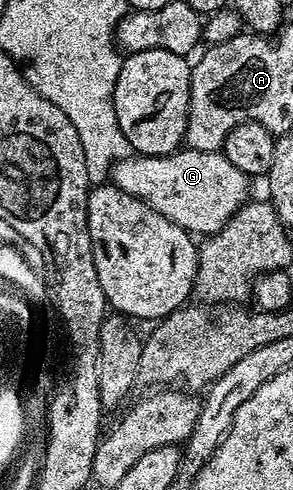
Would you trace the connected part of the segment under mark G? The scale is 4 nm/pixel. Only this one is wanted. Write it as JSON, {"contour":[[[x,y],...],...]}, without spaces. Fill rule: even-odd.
{"contour":[[[182,147],[169,156],[139,156],[130,154],[126,160],[120,160],[111,169],[111,182],[119,190],[147,202],[163,218],[175,222],[179,227],[190,234],[204,238],[212,236],[229,221],[241,208],[241,205],[250,199],[250,177],[243,174],[236,166],[227,162],[224,151],[204,152],[194,148]]]}

